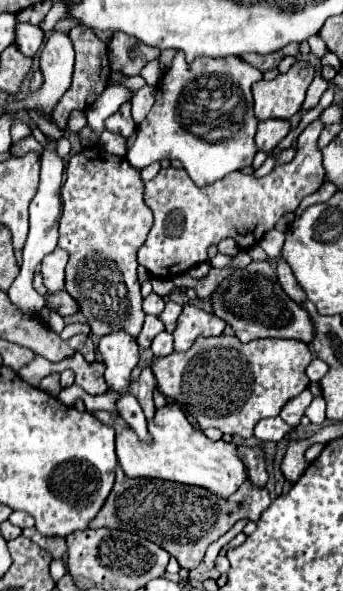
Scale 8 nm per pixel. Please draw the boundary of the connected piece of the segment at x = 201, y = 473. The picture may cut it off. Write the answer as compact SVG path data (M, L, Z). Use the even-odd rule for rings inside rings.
M168 402L162 408L156 408L152 420L148 420L148 432L152 436L150 444L144 444L136 432L118 416L110 412L92 412L100 418L102 424L116 430L116 456L128 478L162 478L180 484L194 484L208 488L210 492L228 498L238 490L246 480L246 466L238 458L236 446L226 444L224 440L212 442L204 436L202 430L196 430L178 404Z

